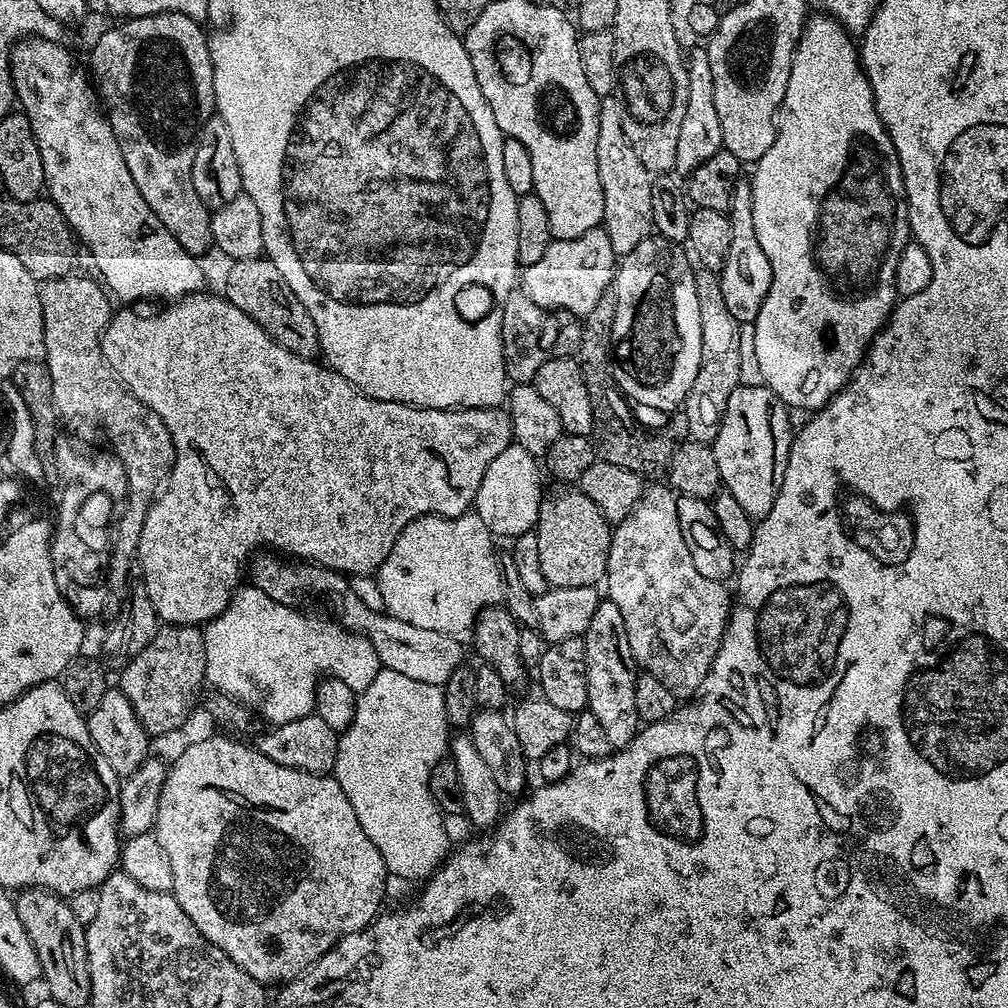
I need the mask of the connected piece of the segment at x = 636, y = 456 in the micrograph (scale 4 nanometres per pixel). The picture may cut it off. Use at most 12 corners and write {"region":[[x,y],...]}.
{"region":[[616,299],[582,318],[586,378],[599,459],[641,478],[667,473],[689,439],[686,414],[657,432],[632,417],[610,367]]}

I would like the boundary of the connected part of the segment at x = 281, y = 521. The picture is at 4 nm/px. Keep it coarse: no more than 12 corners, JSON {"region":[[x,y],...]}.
{"region":[[208,290],[100,345],[176,464],[165,625],[261,546],[368,578],[462,516],[503,407],[365,396]]}

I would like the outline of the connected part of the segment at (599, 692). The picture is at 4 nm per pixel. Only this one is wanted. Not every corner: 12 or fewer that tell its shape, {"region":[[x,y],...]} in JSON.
{"region":[[601,599],[583,637],[587,711],[613,749],[642,727],[626,622]]}

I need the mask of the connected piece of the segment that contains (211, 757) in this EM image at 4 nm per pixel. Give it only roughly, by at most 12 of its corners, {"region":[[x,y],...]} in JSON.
{"region":[[196,740],[154,834],[218,950],[283,986],[381,911],[335,775]]}

